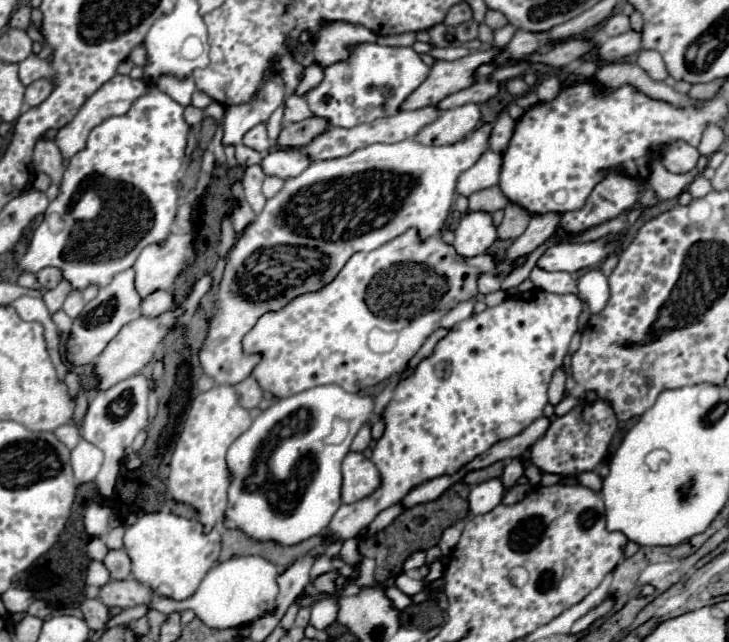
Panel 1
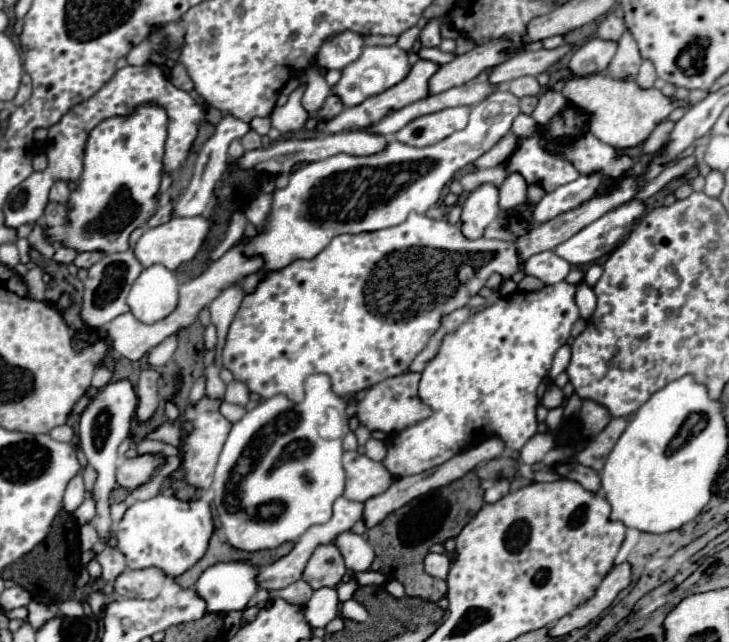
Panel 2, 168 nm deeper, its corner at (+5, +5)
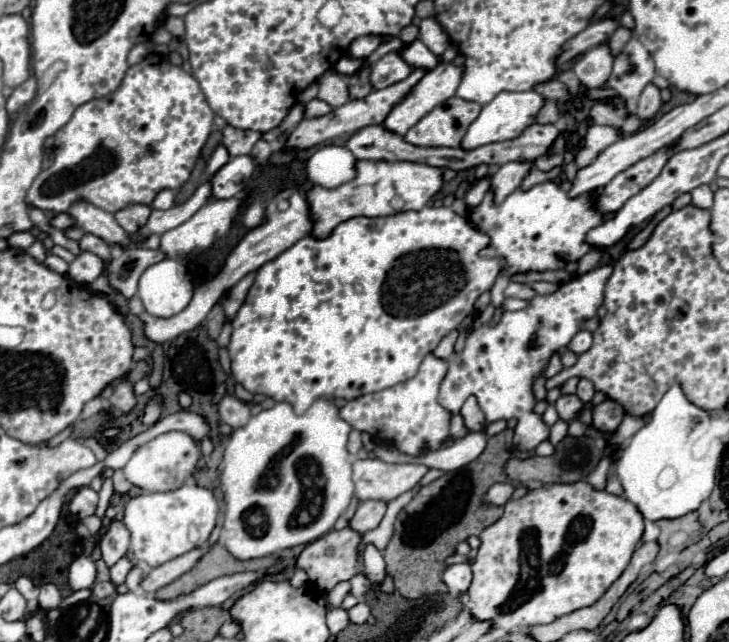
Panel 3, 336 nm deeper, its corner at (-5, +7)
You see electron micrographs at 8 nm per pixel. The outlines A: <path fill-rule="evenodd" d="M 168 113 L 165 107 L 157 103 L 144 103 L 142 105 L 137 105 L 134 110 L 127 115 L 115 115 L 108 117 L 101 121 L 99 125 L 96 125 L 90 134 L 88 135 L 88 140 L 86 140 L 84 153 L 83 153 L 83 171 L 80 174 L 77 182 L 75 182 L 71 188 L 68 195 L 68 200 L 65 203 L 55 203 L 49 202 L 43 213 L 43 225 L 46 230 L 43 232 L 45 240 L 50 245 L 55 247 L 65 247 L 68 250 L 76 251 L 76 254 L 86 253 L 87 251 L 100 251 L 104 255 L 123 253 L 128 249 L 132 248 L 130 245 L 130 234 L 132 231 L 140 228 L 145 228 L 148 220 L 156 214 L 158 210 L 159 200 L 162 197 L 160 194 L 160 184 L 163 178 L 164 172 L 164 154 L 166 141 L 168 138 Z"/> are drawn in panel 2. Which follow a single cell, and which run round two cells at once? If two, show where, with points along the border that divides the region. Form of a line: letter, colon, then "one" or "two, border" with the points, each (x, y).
A: one

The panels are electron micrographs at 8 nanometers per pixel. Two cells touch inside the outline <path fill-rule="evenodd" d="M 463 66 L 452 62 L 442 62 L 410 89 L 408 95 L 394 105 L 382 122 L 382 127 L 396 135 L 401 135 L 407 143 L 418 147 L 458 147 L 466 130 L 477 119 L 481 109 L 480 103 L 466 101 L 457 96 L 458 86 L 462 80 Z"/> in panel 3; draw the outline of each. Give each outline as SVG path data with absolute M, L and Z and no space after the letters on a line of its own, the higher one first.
M442 62L436 68L427 71L422 76L422 79L410 89L408 95L400 103L394 105L390 113L386 116L386 119L384 119L384 122L382 122L382 127L385 127L385 129L388 129L392 133L396 133L396 135L406 135L407 131L413 125L416 125L422 117L430 113L430 110L457 94L458 86L462 80L463 70L463 66L457 67L452 62Z
M455 94L430 110L403 138L418 147L458 147L482 108L480 103Z

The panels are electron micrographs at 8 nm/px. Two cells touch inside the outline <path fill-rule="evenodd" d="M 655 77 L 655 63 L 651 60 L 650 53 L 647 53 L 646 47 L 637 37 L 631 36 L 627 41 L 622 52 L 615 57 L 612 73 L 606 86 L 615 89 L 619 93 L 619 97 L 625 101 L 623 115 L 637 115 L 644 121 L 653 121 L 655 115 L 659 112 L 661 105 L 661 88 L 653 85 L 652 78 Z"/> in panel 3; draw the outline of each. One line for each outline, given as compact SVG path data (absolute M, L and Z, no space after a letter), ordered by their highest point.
M631 36L622 52L615 57L606 86L615 89L625 101L623 115L635 115L642 90L655 77L655 63L637 37Z
M652 82L649 85L644 87L642 94L637 105L636 115L644 121L653 121L655 115L659 112L661 105L663 104L661 100L661 88L658 88L657 85L653 85Z

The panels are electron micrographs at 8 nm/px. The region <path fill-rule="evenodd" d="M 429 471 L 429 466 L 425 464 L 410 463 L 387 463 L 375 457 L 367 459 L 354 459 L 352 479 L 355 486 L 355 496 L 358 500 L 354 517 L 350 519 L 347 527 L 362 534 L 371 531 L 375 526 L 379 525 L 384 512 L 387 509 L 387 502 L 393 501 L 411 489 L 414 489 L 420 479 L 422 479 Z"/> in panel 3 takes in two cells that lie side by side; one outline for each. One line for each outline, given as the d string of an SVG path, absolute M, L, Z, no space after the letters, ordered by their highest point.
M375 457L354 459L352 479L358 502L369 500L393 501L411 489L429 471L425 464L387 463Z
M369 500L357 504L354 517L350 519L347 527L362 534L371 531L379 525L384 512L387 509L387 502L380 500Z

